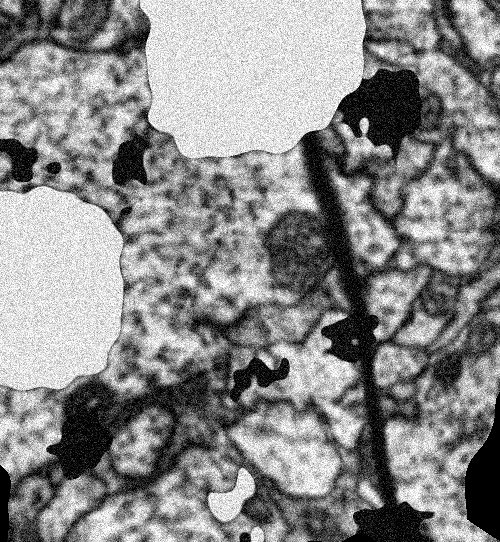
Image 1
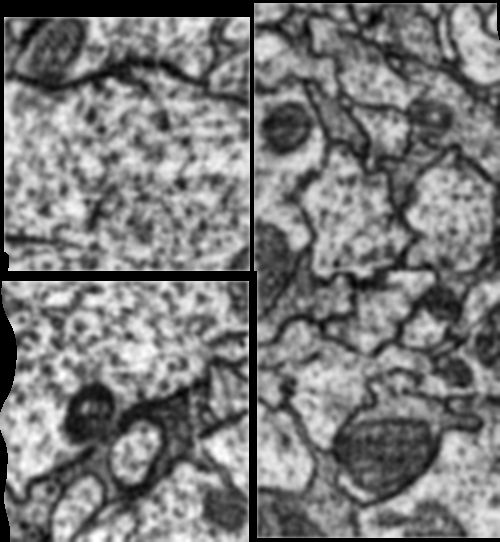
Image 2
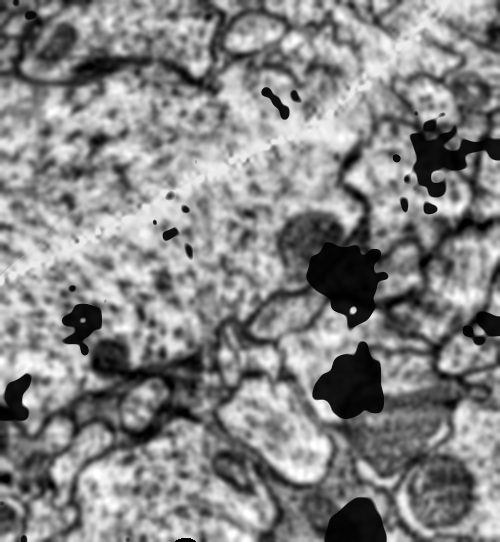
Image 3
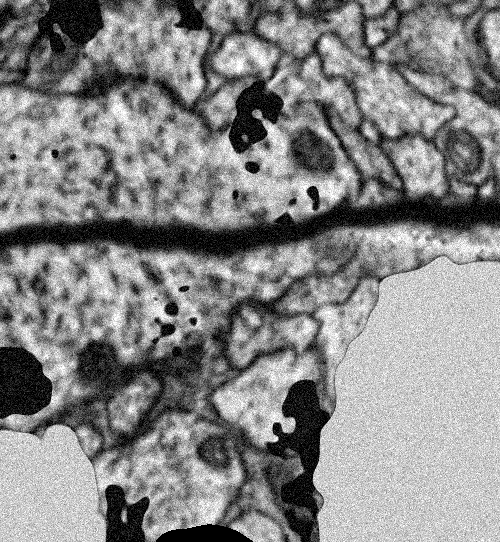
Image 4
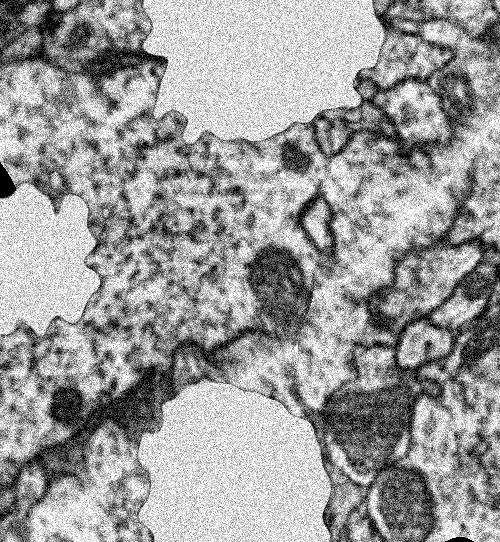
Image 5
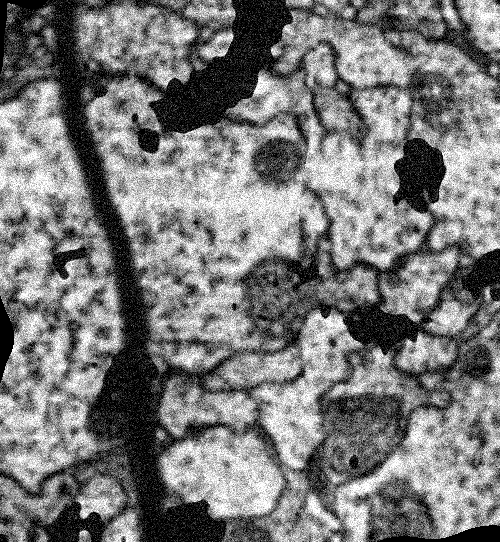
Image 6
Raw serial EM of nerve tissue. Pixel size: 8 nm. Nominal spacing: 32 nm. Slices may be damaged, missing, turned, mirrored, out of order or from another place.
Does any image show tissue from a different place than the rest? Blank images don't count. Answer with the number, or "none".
none

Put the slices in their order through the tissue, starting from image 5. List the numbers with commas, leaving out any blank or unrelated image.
5, 3, 4, 1, 6, 2

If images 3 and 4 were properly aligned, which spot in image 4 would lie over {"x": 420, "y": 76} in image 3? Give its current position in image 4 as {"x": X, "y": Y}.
{"x": 409, "y": 133}

